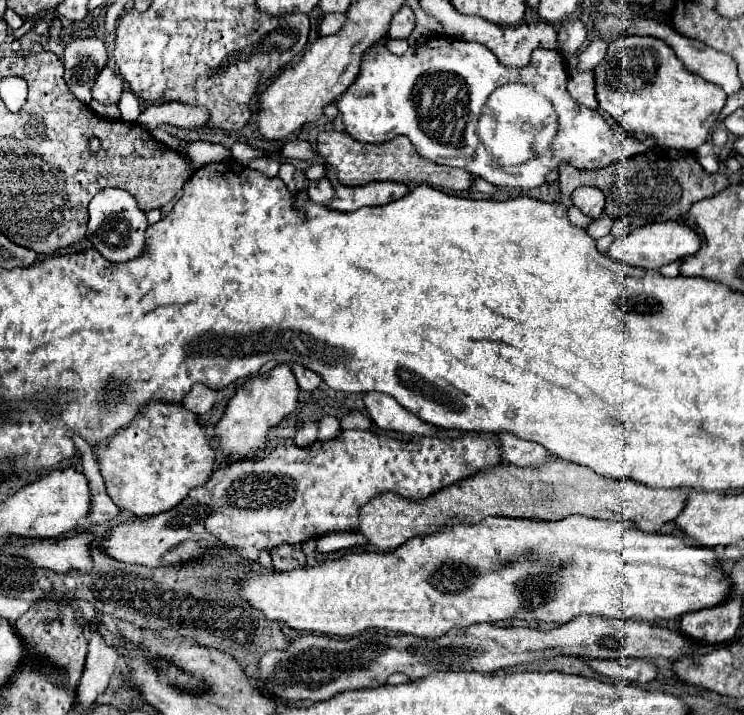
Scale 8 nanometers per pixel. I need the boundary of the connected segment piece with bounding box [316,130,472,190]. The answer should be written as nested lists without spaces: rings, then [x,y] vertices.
[[[330,130],[330,132],[320,132],[316,142],[318,142],[316,146],[318,158],[322,158],[326,166],[332,166],[336,170],[336,180],[342,186],[360,186],[378,180],[392,180],[402,184],[428,184],[434,188],[466,190],[472,184],[472,174],[460,168],[448,168],[420,158],[420,154],[416,152],[416,148],[406,136],[396,136],[394,140],[382,144],[364,144],[348,138],[346,132]]]

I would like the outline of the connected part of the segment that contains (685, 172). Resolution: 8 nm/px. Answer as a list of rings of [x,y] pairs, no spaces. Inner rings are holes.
[[[654,146],[648,152],[628,160],[612,162],[600,170],[580,170],[564,162],[558,172],[562,194],[570,196],[580,186],[600,188],[606,196],[604,212],[630,226],[644,226],[656,220],[680,220],[688,214],[696,200],[714,196],[728,186],[728,178],[720,172],[708,174],[696,160],[694,152],[662,146]]]

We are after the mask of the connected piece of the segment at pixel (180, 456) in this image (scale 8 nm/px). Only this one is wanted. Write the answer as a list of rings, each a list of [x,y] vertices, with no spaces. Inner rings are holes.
[[[152,404],[152,408],[144,408],[144,416],[138,416],[128,428],[124,428],[124,432],[116,432],[116,436],[110,436],[104,444],[96,444],[94,448],[110,498],[118,508],[130,510],[140,518],[156,516],[180,504],[192,488],[202,486],[210,478],[216,458],[214,448],[208,444],[208,438],[198,424],[198,416],[192,416],[192,412],[180,412],[174,404]]]

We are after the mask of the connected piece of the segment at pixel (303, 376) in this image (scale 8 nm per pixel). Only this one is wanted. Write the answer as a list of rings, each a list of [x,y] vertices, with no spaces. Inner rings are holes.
[[[290,364],[290,368],[292,368],[292,372],[294,372],[296,380],[298,380],[300,390],[314,390],[320,384],[320,380],[322,380],[316,372],[304,368],[302,364]]]

